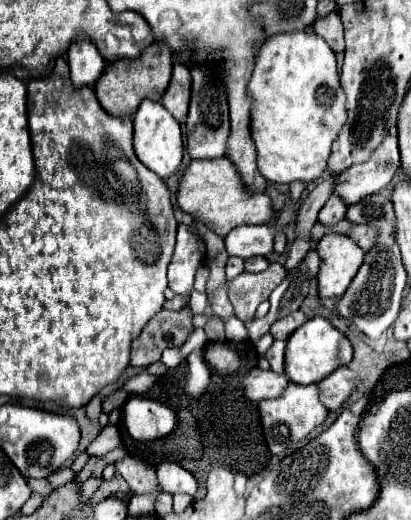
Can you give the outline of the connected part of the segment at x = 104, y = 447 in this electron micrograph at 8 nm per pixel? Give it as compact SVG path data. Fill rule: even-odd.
M106 425L106 427L102 429L102 433L99 433L98 437L90 443L90 447L88 447L86 451L90 453L90 456L100 457L120 447L121 444L118 428L114 427L114 425ZM94 445L96 445L96 447L94 447Z

